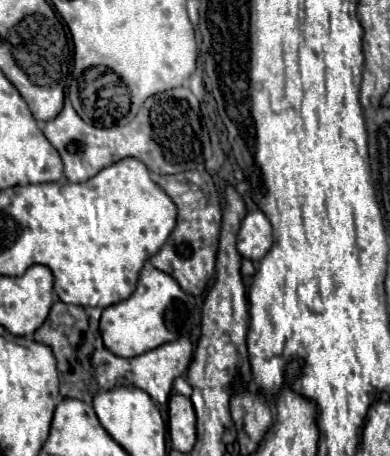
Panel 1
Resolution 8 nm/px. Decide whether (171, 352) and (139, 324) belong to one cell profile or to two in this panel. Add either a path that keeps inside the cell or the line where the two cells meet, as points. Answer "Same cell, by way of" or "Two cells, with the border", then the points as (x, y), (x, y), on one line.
Two cells, with the border (135, 357), (146, 353), (146, 351), (156, 349), (156, 347), (160, 347), (164, 343), (171, 343), (183, 338)

